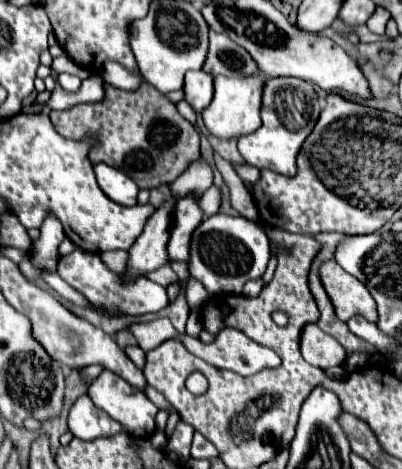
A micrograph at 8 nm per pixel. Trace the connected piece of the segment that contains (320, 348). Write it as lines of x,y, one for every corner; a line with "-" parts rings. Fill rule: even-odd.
309,324
303,328
301,354
311,366
317,366
321,370
343,366
347,356
345,348
333,336
325,334
317,324

